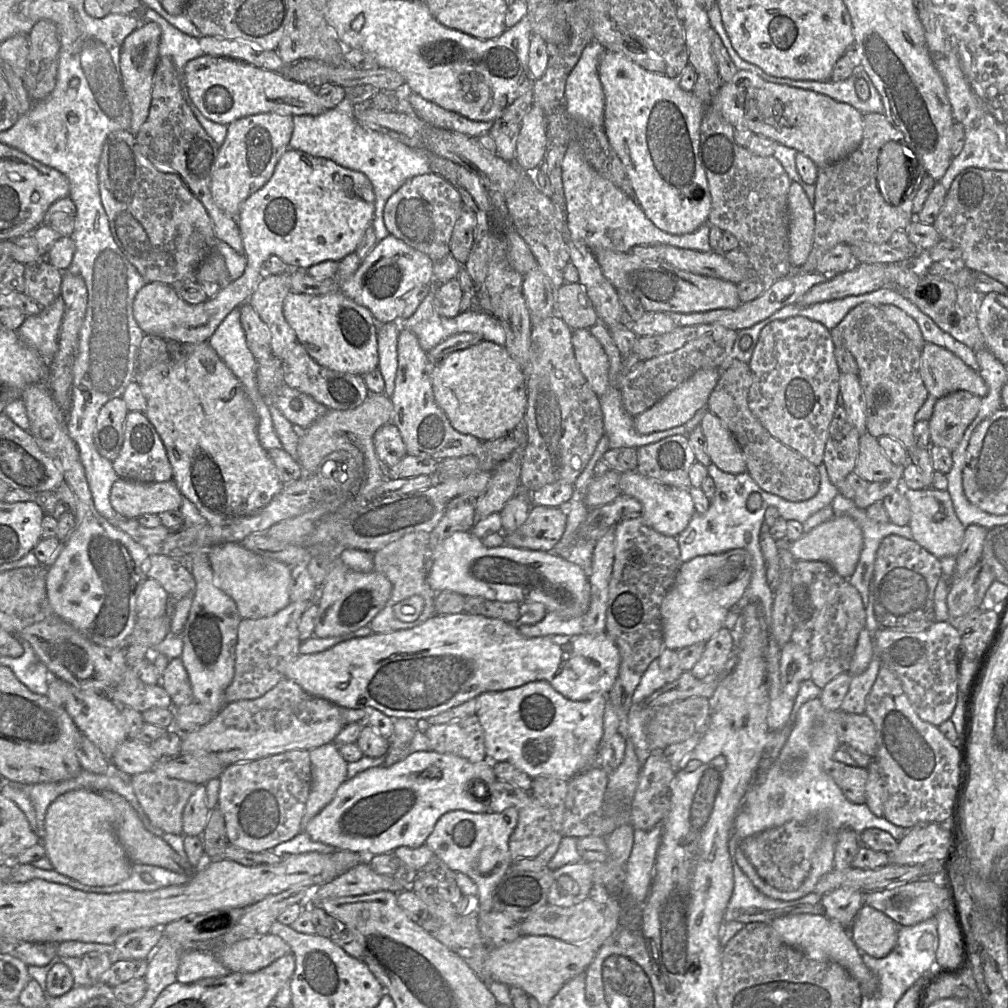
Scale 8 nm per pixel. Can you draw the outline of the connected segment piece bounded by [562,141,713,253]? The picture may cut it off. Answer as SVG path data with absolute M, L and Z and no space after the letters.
M575 141L567 144L562 160L562 182L568 232L572 239L584 243L593 253L603 249L629 252L638 245L670 245L700 252L713 250L709 244L708 223L683 235L672 235L660 230L633 197L602 176L585 160L579 144Z

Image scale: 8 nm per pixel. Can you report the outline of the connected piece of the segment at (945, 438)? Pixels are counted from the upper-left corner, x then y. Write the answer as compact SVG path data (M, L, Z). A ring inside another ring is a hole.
M956 390L938 398L928 422L933 445L952 452L976 418L982 398L965 390Z

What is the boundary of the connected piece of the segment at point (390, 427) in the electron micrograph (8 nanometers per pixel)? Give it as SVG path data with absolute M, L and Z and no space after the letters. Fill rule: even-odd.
M392 422L376 430L373 443L377 457L385 468L395 466L407 454L400 431Z

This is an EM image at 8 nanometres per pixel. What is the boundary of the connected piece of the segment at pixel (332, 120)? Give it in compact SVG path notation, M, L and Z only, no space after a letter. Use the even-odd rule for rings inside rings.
M344 98L340 104L317 115L295 115L289 147L315 157L327 158L336 164L360 171L371 181L375 193L375 211L372 228L377 242L389 235L383 221L387 200L405 182L415 176L432 172L429 156L437 155L424 148L411 148L390 137L387 133L375 131L360 125L355 119L355 105Z

